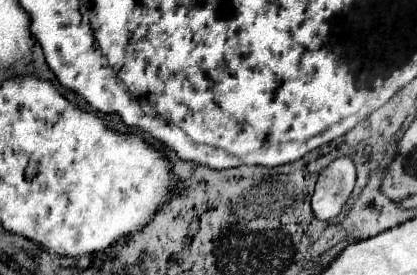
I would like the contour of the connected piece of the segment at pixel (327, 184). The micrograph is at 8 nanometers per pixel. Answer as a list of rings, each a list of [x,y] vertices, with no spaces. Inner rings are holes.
[[[349,156],[333,160],[327,168],[321,170],[315,194],[313,194],[313,212],[319,220],[335,218],[345,206],[355,184],[355,162]]]

